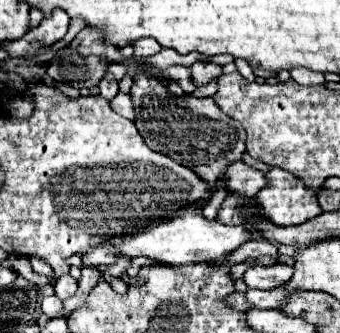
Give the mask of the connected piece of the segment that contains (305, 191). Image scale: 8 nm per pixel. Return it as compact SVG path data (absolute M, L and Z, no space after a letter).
M272 167L264 173L266 189L260 189L254 197L268 221L288 227L304 223L322 213L318 195L310 191L298 177L286 173L280 167Z

